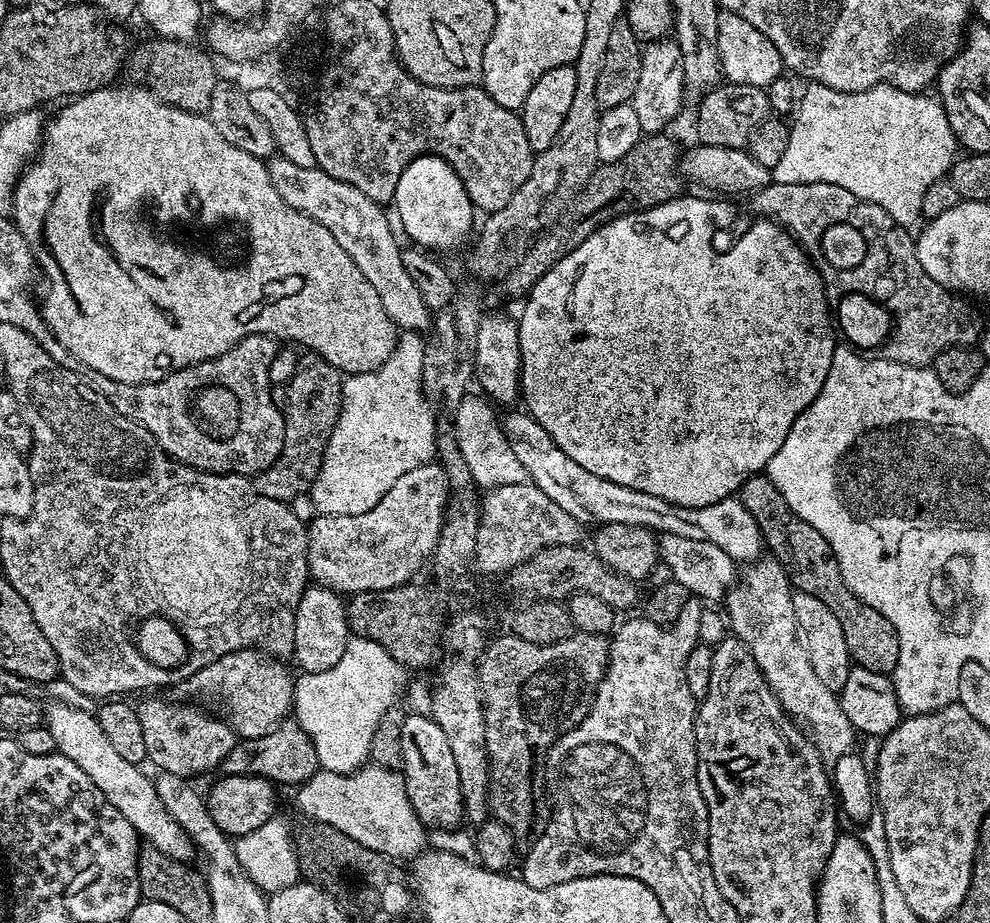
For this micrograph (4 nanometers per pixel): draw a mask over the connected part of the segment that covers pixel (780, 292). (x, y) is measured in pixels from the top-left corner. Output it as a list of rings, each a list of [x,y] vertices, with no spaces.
[[[681,194],[675,196],[673,200],[667,200],[653,208],[647,208],[641,212],[627,212],[624,216],[616,216],[613,220],[607,220],[601,228],[594,230],[594,234],[587,236],[578,247],[570,250],[570,254],[566,254],[566,258],[558,261],[532,287],[532,291],[528,293],[523,301],[523,304],[525,303],[524,313],[518,316],[521,344],[520,390],[522,393],[522,404],[528,415],[533,416],[538,421],[542,426],[542,430],[546,430],[546,434],[550,434],[550,438],[556,443],[558,450],[562,450],[564,454],[570,454],[570,458],[574,458],[574,462],[578,462],[578,466],[590,470],[590,474],[598,474],[598,478],[606,478],[610,482],[618,482],[618,486],[630,486],[630,490],[642,490],[646,494],[654,494],[658,498],[666,498],[672,504],[710,506],[714,502],[729,499],[733,494],[739,493],[740,487],[746,480],[749,480],[751,476],[763,473],[767,469],[770,458],[774,458],[774,454],[778,454],[778,449],[782,447],[782,442],[786,442],[786,434],[790,434],[790,426],[794,426],[794,422],[802,414],[802,410],[806,410],[810,406],[810,402],[814,402],[814,398],[818,398],[818,390],[822,390],[822,382],[826,382],[826,374],[830,374],[830,362],[834,358],[834,350],[838,347],[838,337],[834,331],[834,316],[830,311],[830,300],[828,304],[828,296],[824,293],[826,291],[824,277],[818,271],[818,268],[816,272],[811,258],[808,257],[811,255],[806,251],[804,245],[792,235],[789,229],[783,228],[775,220],[756,218],[754,219],[756,221],[725,252],[719,252],[712,245],[712,239],[715,238],[716,231],[719,228],[724,228],[731,222],[731,206],[724,201],[727,200],[724,198],[707,200],[704,196],[688,195]]]

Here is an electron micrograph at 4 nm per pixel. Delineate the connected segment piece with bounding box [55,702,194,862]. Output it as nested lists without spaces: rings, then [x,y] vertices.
[[[56,702],[56,720],[68,720],[68,728],[64,728],[64,724],[56,724],[55,736],[60,736],[57,745],[60,755],[73,760],[88,775],[90,782],[102,790],[110,806],[114,806],[114,810],[118,810],[118,814],[122,814],[122,818],[134,826],[136,835],[170,858],[191,861],[193,837],[167,812],[158,796],[153,777],[140,772],[144,771],[141,765],[126,762],[126,758],[114,750],[110,738],[102,732],[99,723],[94,722],[93,713]]]

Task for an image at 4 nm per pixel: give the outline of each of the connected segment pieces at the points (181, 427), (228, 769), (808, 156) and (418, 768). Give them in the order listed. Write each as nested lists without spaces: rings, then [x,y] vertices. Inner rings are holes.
[[[248,336],[221,354],[224,358],[224,384],[220,384],[220,357],[215,356],[171,372],[160,381],[123,385],[122,391],[129,400],[123,414],[140,423],[156,437],[163,452],[183,464],[203,468],[205,472],[227,472],[247,477],[264,472],[274,458],[278,458],[284,441],[284,419],[276,405],[274,386],[270,382],[270,362],[274,362],[277,351],[278,344],[273,337]]]
[[[285,718],[266,734],[258,738],[240,740],[230,754],[220,763],[219,771],[226,776],[261,776],[263,780],[272,781],[273,785],[305,784],[320,768],[318,754],[314,750],[312,740],[302,730],[295,719]]]
[[[809,83],[794,108],[796,121],[791,121],[790,143],[778,166],[770,169],[770,176],[781,186],[826,182],[833,188],[850,190],[866,202],[874,202],[894,218],[896,224],[911,225],[912,215],[918,212],[918,202],[924,189],[951,169],[958,156],[956,136],[944,113],[943,104],[928,94],[917,94],[876,84],[864,92],[839,92],[825,84]]]
[[[428,714],[405,715],[402,722],[402,775],[410,806],[424,825],[439,829],[455,829],[465,819],[462,786],[453,751],[442,727]]]

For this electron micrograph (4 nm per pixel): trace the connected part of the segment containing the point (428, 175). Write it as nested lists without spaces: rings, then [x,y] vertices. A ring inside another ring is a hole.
[[[417,156],[400,169],[396,177],[395,208],[405,234],[412,239],[409,241],[424,250],[440,253],[447,248],[456,248],[472,228],[472,199],[466,194],[458,174],[436,156]]]

